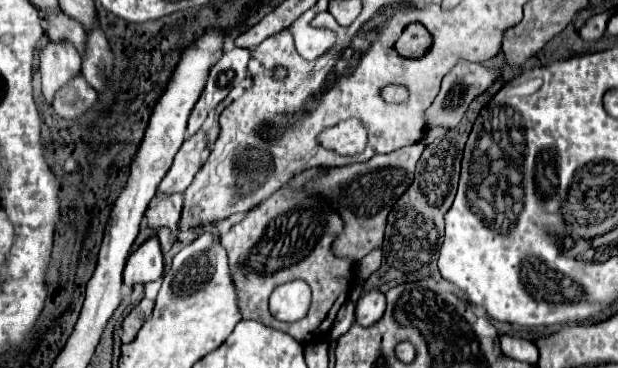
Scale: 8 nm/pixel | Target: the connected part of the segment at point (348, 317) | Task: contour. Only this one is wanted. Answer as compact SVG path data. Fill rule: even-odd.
M347 300L347 302L341 306L341 310L337 312L337 318L335 318L333 328L331 328L331 332L329 332L331 340L337 340L339 336L343 336L343 334L353 326L353 322L355 322L355 302L353 302L353 300Z

